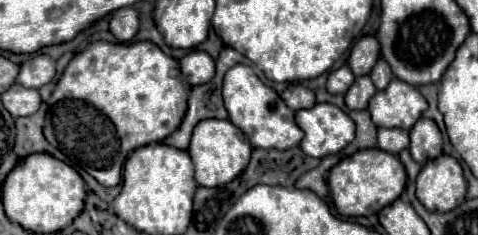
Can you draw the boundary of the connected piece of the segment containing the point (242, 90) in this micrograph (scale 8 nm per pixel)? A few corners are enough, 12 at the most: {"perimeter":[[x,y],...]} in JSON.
{"perimeter":[[238,64],[226,72],[228,120],[252,148],[288,150],[302,130],[282,98]]}

